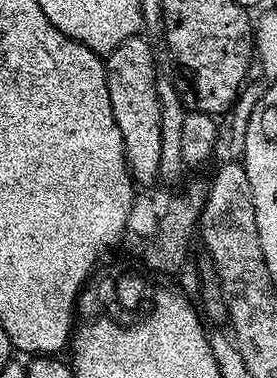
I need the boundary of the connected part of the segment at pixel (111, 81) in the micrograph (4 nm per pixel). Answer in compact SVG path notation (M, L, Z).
M144 36L122 40L122 44L118 44L118 48L114 48L112 53L107 55L106 84L110 92L110 108L122 132L128 169L133 179L144 188L148 188L152 181L155 183L159 179L162 160L162 131L158 128L160 109L156 91L157 77L156 58L152 55L151 44Z

